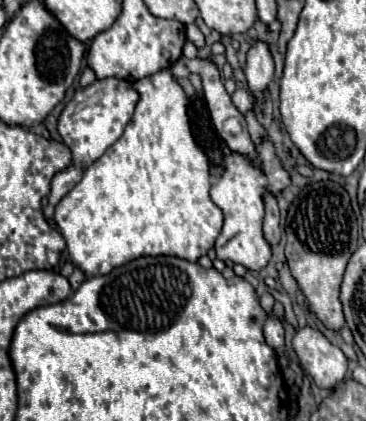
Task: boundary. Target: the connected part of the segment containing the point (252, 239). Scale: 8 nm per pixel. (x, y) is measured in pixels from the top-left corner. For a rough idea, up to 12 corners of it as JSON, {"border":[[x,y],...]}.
{"border":[[264,140],[260,168],[234,152],[210,190],[224,214],[214,244],[224,262],[262,270],[272,258],[262,232],[262,192],[290,176]]}

